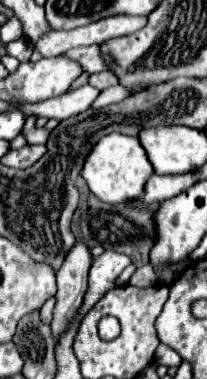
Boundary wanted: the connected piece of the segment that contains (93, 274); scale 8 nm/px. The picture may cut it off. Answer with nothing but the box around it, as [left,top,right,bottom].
[80,252,132,318]

